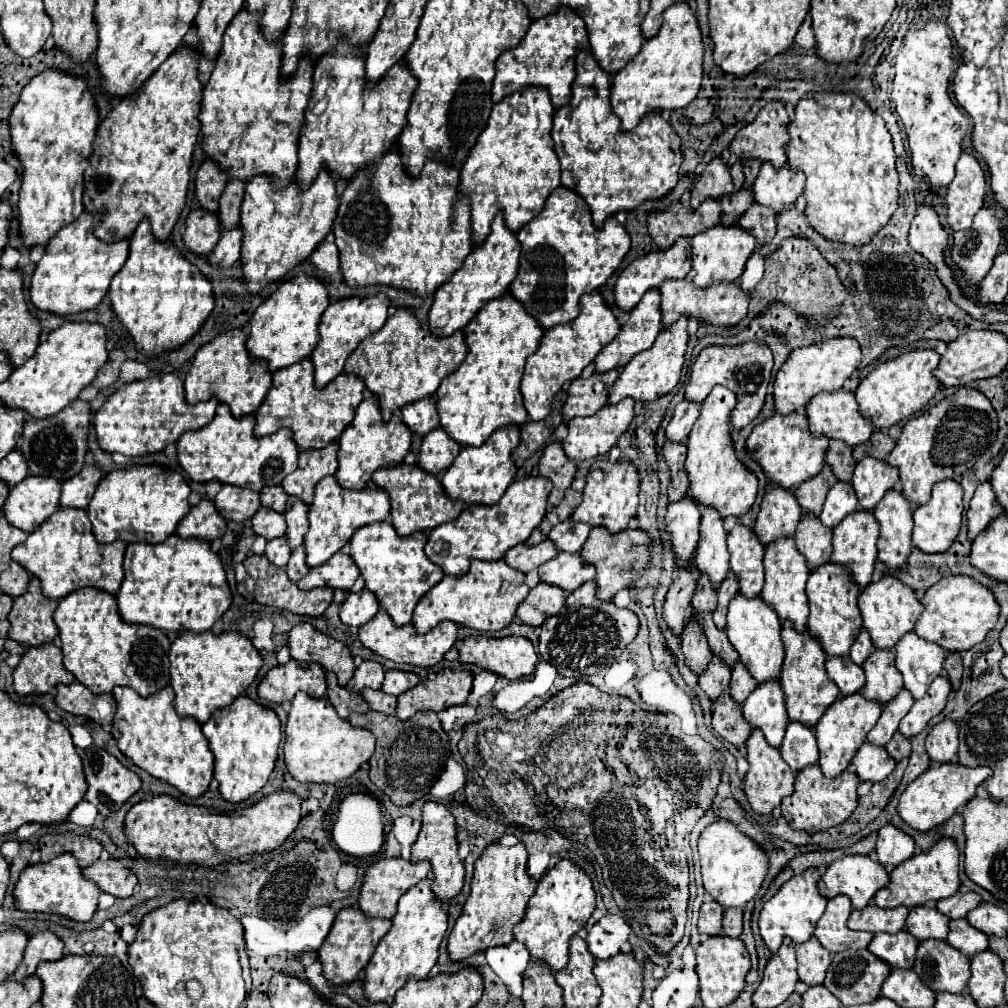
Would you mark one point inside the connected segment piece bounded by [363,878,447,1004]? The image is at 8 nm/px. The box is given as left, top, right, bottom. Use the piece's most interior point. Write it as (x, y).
(409, 950)

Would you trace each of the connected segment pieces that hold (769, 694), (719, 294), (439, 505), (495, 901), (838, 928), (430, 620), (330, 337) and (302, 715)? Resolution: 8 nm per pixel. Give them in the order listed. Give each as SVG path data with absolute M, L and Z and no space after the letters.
M779 680L757 686L743 704L743 718L751 728L759 728L769 746L779 748L789 724L783 704L783 690Z
M689 278L683 280L667 280L659 288L661 292L661 326L667 328L673 322L677 322L681 316L685 318L697 318L701 324L731 328L737 326L747 316L749 296L741 292L739 284L713 284L707 290L697 288Z
M399 464L395 468L383 468L373 474L373 484L389 494L391 500L391 524L397 534L411 536L413 532L429 532L439 524L453 522L465 508L463 502L445 496L441 484L431 474L423 472L419 466Z
M499 842L489 844L481 858L475 862L471 894L447 938L449 960L461 962L475 952L509 944L513 940L513 926L523 920L527 902L535 888L537 882L527 874L527 852L523 844L515 844L511 848L505 848Z
M837 896L827 902L827 910L821 916L821 922L817 924L815 938L831 954L847 950L847 948L861 950L873 938L873 934L849 930L847 928L849 914L851 914L851 902L845 896Z
M473 560L467 574L445 576L435 588L431 588L415 606L413 626L417 634L427 634L435 624L451 620L459 626L467 626L479 632L497 632L511 624L519 604L527 598L529 586L523 584L525 574L509 568L503 560L483 562Z
M383 292L367 298L343 298L329 304L329 308L323 312L323 318L319 322L319 342L311 354L317 388L323 388L331 380L335 380L343 372L345 360L359 346L359 342L383 328L387 320L387 310L389 310L389 300Z
M299 692L291 702L291 712L285 726L283 758L287 770L299 782L335 784L359 770L367 762L375 748L375 736L365 728L355 728L347 720L341 720L327 698L311 700L307 694Z

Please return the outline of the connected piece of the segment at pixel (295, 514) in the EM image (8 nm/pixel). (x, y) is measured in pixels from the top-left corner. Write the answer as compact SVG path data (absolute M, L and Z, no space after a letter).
M289 498L287 510L285 510L285 520L287 520L285 536L289 540L291 550L303 544L303 536L307 532L307 510L309 506L303 504L299 498Z

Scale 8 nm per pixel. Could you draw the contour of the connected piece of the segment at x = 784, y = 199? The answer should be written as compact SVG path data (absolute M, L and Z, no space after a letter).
M765 162L753 184L753 194L759 206L771 208L775 214L781 214L795 206L799 194L803 192L803 186L803 172L789 170L787 166L775 170L769 162Z

